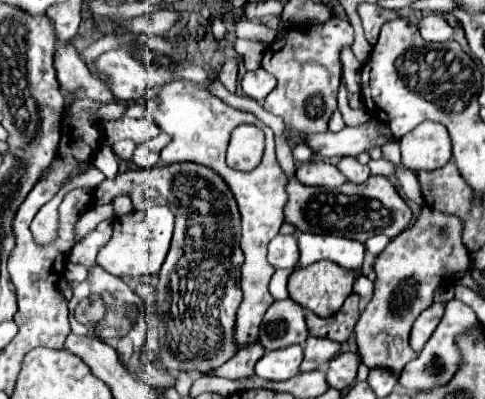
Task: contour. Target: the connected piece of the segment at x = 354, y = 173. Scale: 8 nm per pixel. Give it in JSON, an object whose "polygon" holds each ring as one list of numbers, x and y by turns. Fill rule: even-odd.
{"polygon":[[344,157,344,159,340,159,336,167,338,167,338,169,342,171,342,175,344,175,350,183,354,183,354,185,360,185,360,183,364,183,364,181,370,177,368,165,360,165,354,157]]}

